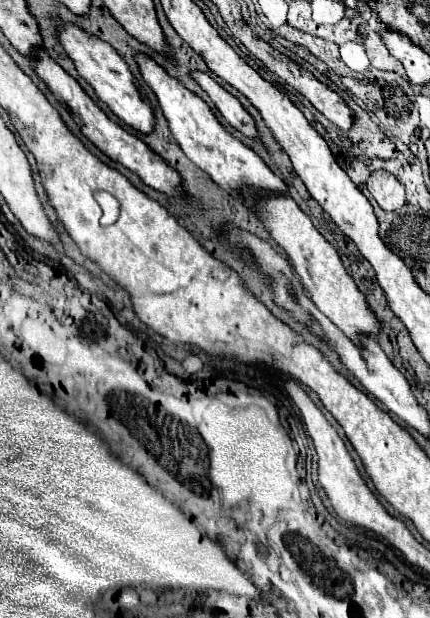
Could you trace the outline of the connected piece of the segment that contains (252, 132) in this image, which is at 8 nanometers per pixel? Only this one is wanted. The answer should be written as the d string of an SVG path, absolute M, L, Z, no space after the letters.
M191 71L191 77L201 85L201 89L211 97L211 101L217 105L223 119L233 125L237 131L241 131L247 137L257 137L257 127L251 115L243 109L237 97L233 97L229 91L225 91L217 81L213 81L207 73Z

